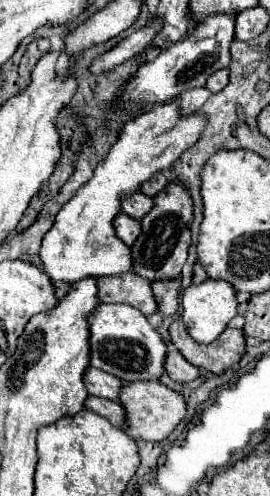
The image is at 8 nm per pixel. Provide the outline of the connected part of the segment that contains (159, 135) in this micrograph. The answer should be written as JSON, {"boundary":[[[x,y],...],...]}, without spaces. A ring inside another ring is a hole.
{"boundary":[[[177,101],[155,105],[123,127],[117,143],[95,167],[93,177],[69,203],[59,209],[53,227],[43,237],[43,247],[39,251],[43,271],[47,271],[57,287],[61,281],[77,283],[83,277],[103,277],[131,271],[131,251],[113,229],[113,219],[121,215],[121,199],[133,195],[153,173],[167,171],[183,149],[197,143],[203,127],[205,119],[195,113],[181,117]]]}

